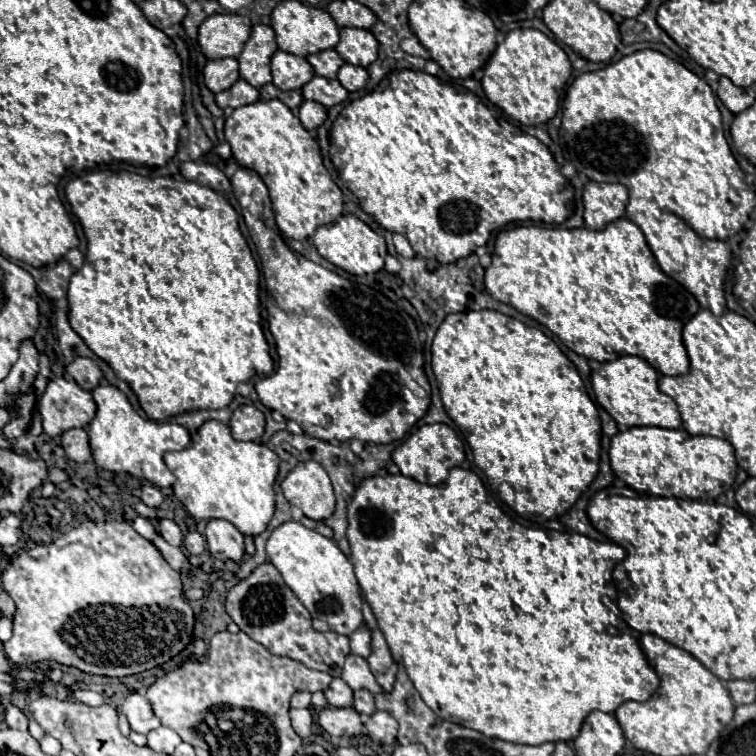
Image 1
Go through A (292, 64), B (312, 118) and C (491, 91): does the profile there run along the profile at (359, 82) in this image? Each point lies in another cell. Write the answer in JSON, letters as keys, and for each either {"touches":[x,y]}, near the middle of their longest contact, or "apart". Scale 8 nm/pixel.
{"A":"apart","B":"apart","C":"apart"}

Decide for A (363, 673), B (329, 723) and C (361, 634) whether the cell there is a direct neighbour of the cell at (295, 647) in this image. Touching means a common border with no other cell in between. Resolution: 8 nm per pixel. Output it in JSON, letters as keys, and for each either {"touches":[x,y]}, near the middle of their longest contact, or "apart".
{"A":{"touches":[343,665]},"B":"apart","C":{"touches":[349,644]}}

